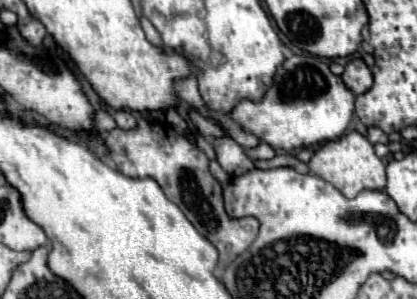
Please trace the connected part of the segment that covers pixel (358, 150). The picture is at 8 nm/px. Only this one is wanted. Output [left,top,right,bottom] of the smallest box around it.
[308,132,386,198]

